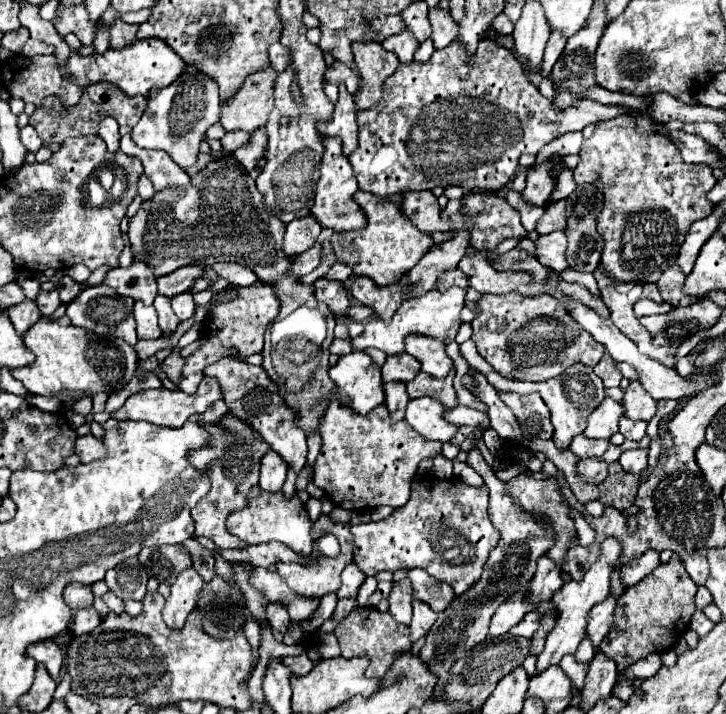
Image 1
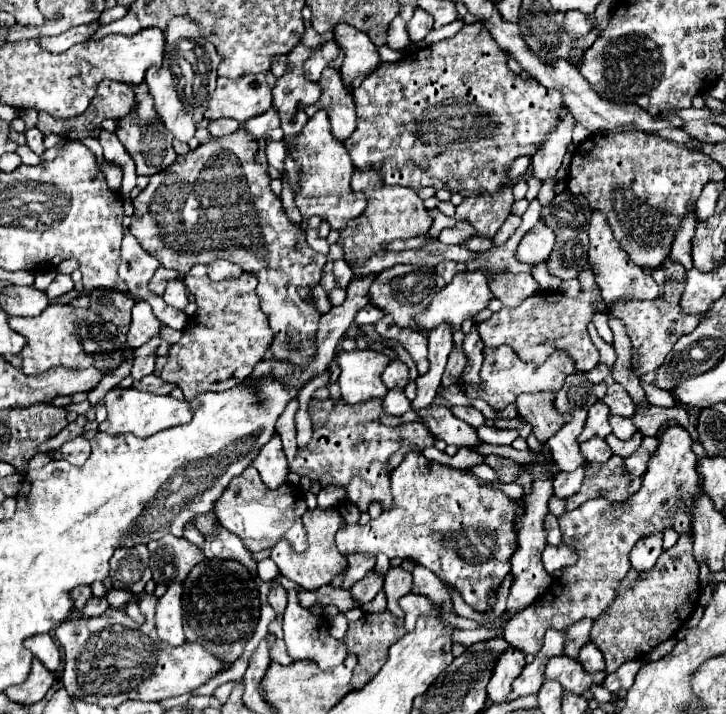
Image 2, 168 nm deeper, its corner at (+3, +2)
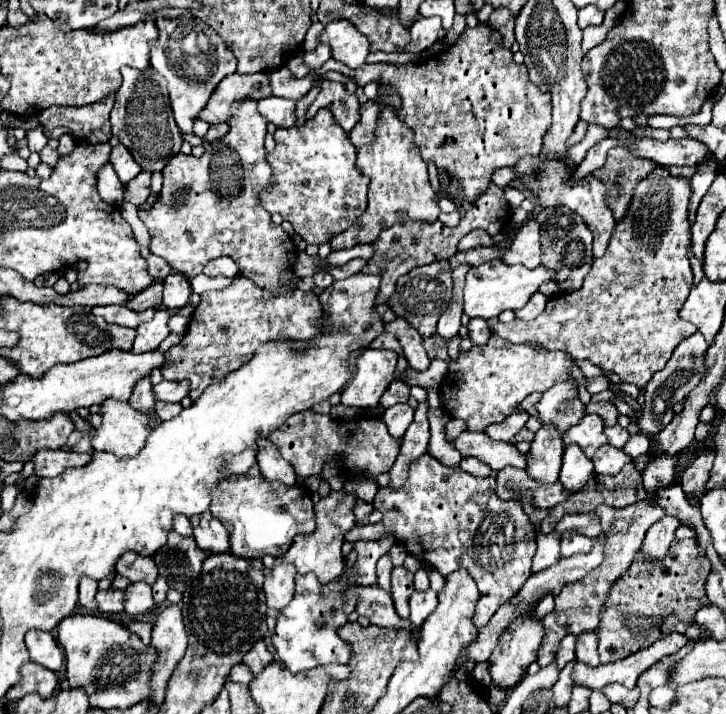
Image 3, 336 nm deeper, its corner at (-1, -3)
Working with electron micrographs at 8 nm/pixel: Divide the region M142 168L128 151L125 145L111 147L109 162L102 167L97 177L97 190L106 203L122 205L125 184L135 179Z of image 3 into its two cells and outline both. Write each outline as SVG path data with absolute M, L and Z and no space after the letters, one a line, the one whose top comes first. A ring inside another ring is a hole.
M122 144L111 147L109 162L122 184L128 184L142 172L142 168L134 161L128 148Z
M110 162L105 167L102 167L97 177L97 190L102 200L106 200L106 203L117 205L118 207L121 206L124 201L124 187L125 184L122 184L118 179Z

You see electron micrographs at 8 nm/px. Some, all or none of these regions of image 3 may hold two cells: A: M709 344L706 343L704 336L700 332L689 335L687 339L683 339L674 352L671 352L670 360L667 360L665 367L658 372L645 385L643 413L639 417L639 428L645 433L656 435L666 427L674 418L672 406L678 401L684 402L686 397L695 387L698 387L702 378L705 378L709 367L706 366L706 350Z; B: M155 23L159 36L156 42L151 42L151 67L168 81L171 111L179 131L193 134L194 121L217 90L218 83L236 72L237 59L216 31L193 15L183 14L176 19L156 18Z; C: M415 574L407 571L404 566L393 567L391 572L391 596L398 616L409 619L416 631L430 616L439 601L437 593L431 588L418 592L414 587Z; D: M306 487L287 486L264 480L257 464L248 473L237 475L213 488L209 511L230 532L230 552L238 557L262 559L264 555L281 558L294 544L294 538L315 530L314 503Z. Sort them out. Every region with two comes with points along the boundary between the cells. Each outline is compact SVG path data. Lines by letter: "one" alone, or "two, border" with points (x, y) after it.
A: one
B: one
C: two, border (414, 589), (408, 599), (409, 618)
D: one

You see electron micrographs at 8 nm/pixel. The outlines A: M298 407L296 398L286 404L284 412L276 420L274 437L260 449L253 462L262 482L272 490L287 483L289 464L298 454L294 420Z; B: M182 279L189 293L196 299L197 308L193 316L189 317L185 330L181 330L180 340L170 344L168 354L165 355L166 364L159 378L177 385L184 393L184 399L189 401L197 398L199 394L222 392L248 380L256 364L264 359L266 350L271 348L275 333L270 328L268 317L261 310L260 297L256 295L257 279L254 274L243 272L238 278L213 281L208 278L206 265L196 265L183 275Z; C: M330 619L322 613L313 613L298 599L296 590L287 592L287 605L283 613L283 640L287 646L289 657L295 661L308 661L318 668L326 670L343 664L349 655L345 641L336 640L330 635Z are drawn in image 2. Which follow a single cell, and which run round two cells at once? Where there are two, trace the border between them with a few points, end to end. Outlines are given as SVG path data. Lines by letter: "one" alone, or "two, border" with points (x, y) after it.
A: two, border (275, 432), (280, 438), (281, 450), (289, 463)
B: one
C: one

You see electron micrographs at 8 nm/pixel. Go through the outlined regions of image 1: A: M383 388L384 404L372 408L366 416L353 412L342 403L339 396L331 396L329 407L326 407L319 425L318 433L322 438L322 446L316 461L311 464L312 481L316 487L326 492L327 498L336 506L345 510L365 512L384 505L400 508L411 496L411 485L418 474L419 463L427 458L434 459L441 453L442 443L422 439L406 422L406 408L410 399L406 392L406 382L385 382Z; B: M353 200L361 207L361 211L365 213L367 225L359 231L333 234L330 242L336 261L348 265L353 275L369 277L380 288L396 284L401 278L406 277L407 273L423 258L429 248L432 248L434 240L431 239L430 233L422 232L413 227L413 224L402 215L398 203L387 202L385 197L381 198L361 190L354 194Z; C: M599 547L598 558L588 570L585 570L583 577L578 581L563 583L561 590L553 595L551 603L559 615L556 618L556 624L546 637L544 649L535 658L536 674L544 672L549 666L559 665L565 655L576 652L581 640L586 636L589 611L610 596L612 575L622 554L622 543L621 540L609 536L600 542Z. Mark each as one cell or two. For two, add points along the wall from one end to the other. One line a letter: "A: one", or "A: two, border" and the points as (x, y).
A: two, border (384, 404), (392, 419), (395, 421), (405, 419)
B: one
C: one

